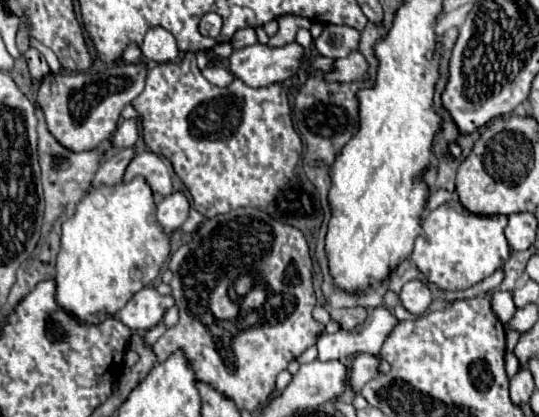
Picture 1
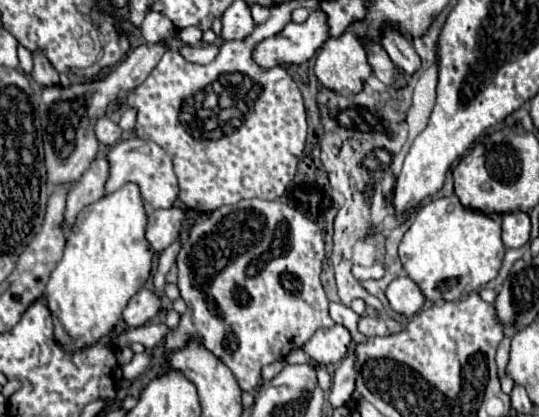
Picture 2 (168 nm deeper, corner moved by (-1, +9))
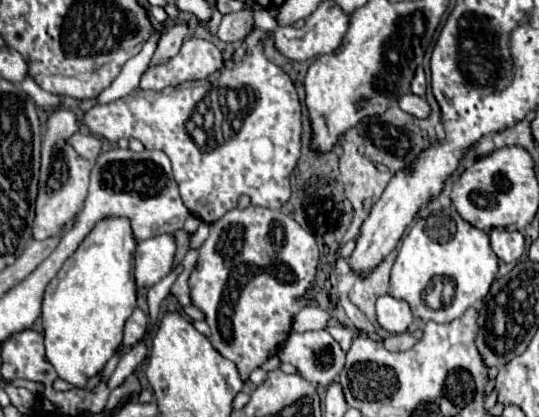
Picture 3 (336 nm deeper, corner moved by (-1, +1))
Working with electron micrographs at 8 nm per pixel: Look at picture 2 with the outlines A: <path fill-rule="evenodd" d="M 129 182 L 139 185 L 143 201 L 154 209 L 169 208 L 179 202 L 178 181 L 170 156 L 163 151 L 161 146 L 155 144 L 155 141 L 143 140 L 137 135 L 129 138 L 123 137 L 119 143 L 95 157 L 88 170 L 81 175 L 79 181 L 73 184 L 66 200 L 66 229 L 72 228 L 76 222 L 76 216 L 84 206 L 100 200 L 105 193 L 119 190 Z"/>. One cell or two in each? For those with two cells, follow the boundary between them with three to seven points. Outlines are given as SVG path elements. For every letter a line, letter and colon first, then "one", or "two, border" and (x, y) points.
A: two, border (104, 152), (109, 164), (109, 174), (104, 184), (106, 192)

